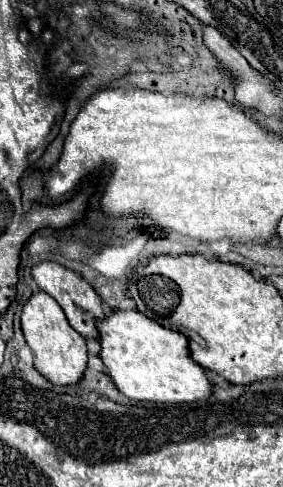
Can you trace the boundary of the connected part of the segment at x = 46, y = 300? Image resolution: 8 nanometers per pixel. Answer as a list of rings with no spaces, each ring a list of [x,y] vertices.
[[[44,291],[32,295],[22,311],[22,331],[34,355],[34,367],[40,375],[44,375],[54,385],[76,385],[82,381],[88,361],[86,339],[70,327],[56,299]]]

